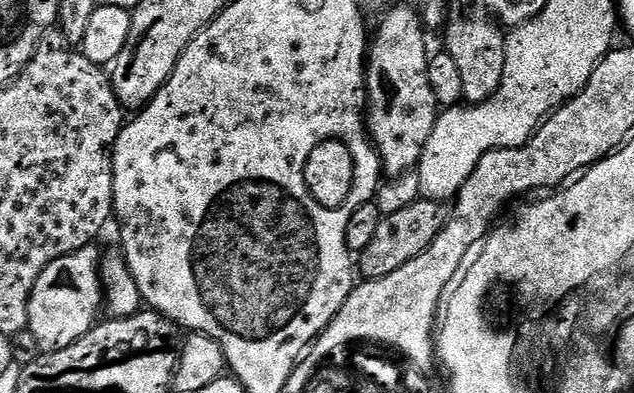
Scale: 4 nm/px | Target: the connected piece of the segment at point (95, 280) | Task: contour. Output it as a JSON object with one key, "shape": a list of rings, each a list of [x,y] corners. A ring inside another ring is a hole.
{"shape":[[[93,244],[84,246],[82,250],[77,250],[73,254],[68,254],[47,264],[47,268],[41,273],[39,280],[35,280],[35,288],[31,292],[31,300],[27,308],[29,317],[27,329],[33,333],[35,340],[39,340],[42,354],[54,354],[71,348],[71,344],[75,344],[80,338],[87,336],[87,332],[91,332],[93,327],[98,325],[97,313],[103,310],[103,254],[100,254],[95,247],[96,245]]]}

